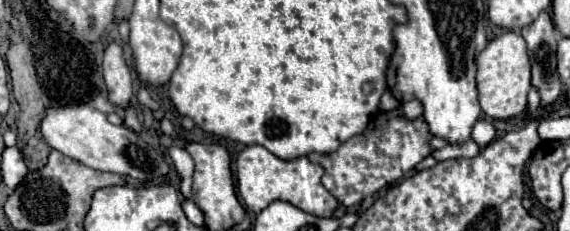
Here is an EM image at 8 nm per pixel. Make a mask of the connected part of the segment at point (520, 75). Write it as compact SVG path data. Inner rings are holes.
M505 31L491 39L477 57L477 89L485 115L491 119L517 117L527 109L527 93L531 89L531 65L525 39L519 31Z

